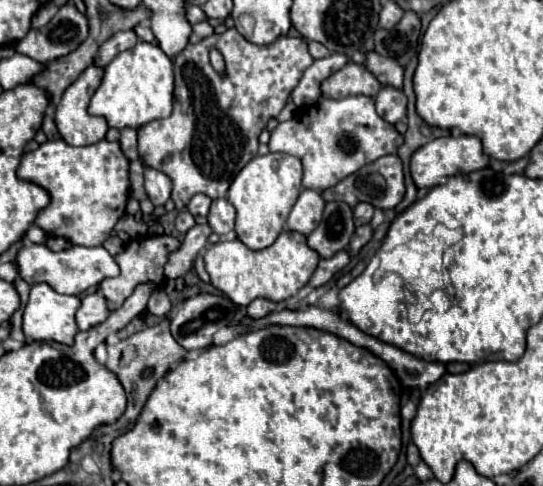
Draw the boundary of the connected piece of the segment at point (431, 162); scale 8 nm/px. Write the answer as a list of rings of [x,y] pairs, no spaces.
[[[460,135],[460,137],[440,137],[434,139],[426,145],[422,145],[414,155],[412,155],[412,163],[410,163],[410,173],[412,179],[416,183],[416,187],[424,187],[430,189],[438,183],[442,183],[444,179],[452,177],[452,175],[466,175],[472,171],[478,171],[482,167],[488,165],[488,155],[484,155],[482,151],[482,143],[478,137],[474,135]]]

